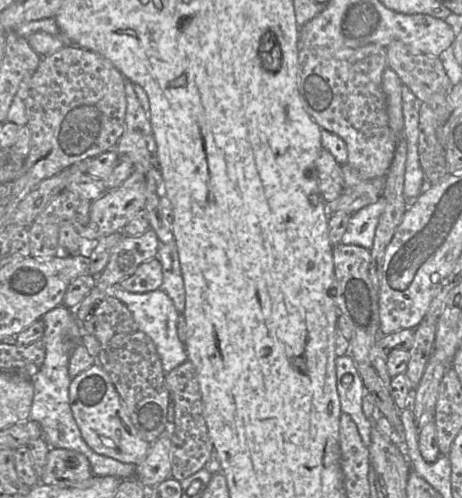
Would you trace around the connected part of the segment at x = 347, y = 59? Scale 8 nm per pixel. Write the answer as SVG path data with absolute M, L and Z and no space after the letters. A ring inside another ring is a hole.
M379 44L340 50L333 58L321 57L306 48L299 51L298 90L304 109L321 129L345 141L348 150L346 164L367 178L386 176L397 146L383 90L386 68L386 48Z

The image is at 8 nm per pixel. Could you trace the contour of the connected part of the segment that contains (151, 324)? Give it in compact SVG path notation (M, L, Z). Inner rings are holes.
M115 285L110 290L106 290L107 295L114 296L125 304L139 330L153 341L166 374L188 360L185 344L180 340L177 332L180 314L166 292L158 289L146 293L132 293L123 290L120 285Z

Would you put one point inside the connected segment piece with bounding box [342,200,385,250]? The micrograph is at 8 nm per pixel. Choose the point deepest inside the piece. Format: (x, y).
(362, 225)

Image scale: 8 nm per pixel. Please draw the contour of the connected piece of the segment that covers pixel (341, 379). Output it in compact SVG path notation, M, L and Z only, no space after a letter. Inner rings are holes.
M337 356L335 370L341 411L351 417L362 442L369 448L372 426L362 409L362 400L367 393L355 367L355 361L350 356Z

